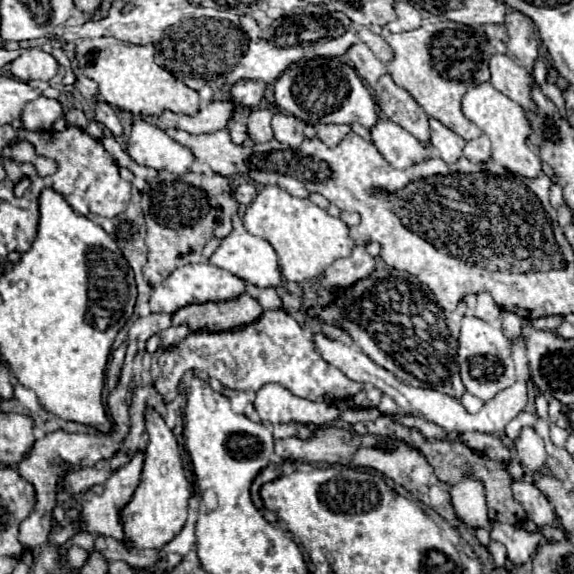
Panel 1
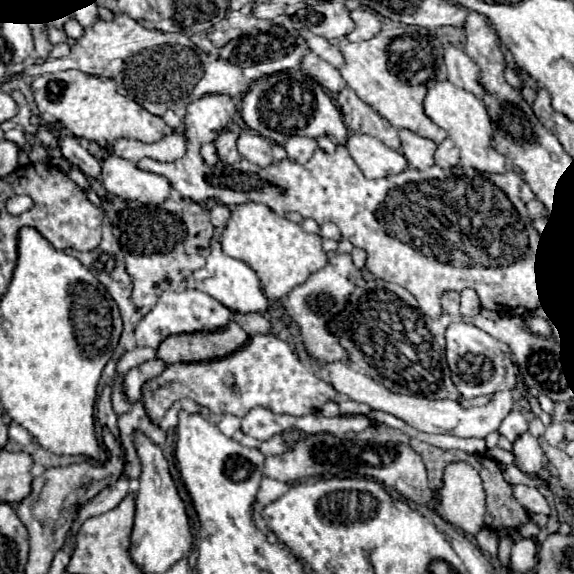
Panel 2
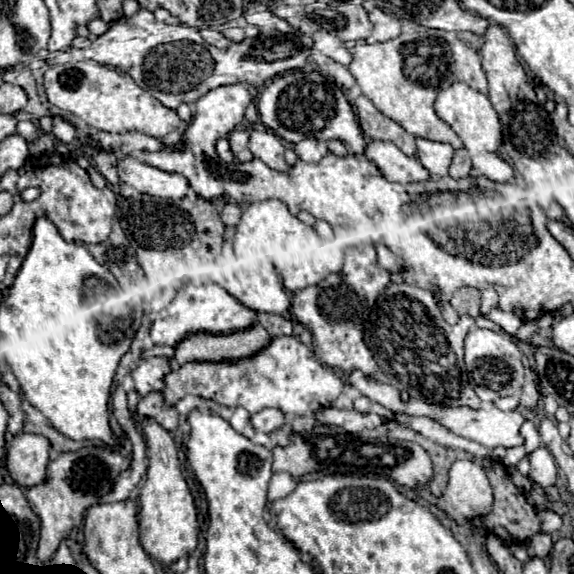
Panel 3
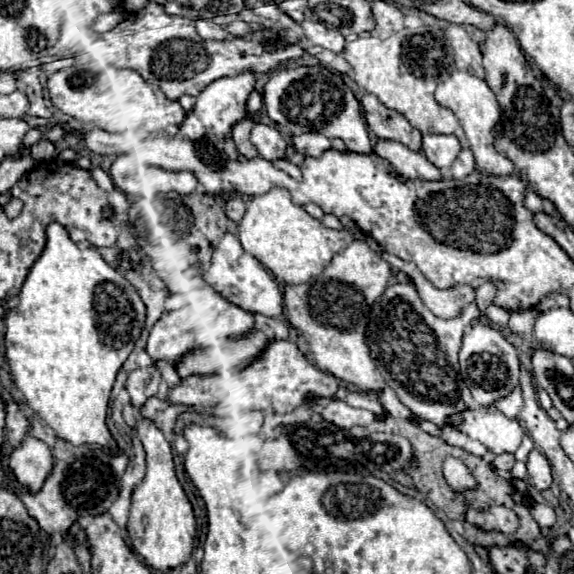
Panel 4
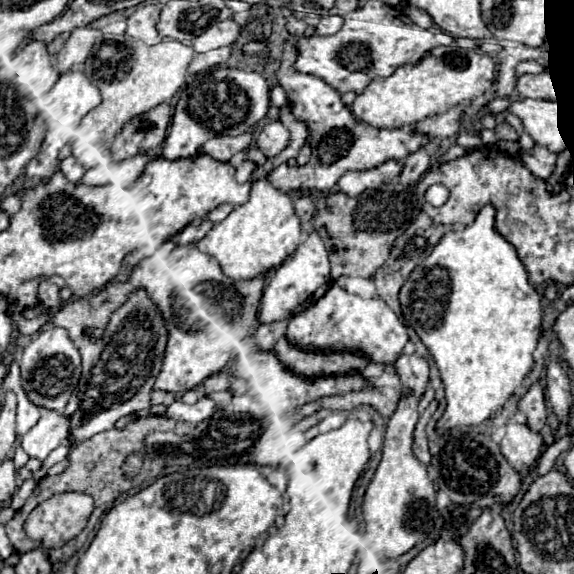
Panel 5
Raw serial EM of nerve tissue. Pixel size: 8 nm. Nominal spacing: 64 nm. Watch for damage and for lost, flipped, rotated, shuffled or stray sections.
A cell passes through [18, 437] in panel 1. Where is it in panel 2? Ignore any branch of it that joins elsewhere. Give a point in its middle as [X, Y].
[12, 474]

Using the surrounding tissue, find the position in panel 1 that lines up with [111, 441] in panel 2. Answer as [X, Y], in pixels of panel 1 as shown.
[120, 410]

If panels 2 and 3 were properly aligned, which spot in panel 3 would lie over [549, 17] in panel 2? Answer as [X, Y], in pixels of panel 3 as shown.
[567, 28]

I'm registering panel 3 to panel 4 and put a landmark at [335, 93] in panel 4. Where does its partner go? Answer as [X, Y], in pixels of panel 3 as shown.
[332, 100]

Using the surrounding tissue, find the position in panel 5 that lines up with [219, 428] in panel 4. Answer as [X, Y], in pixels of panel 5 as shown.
[336, 416]

